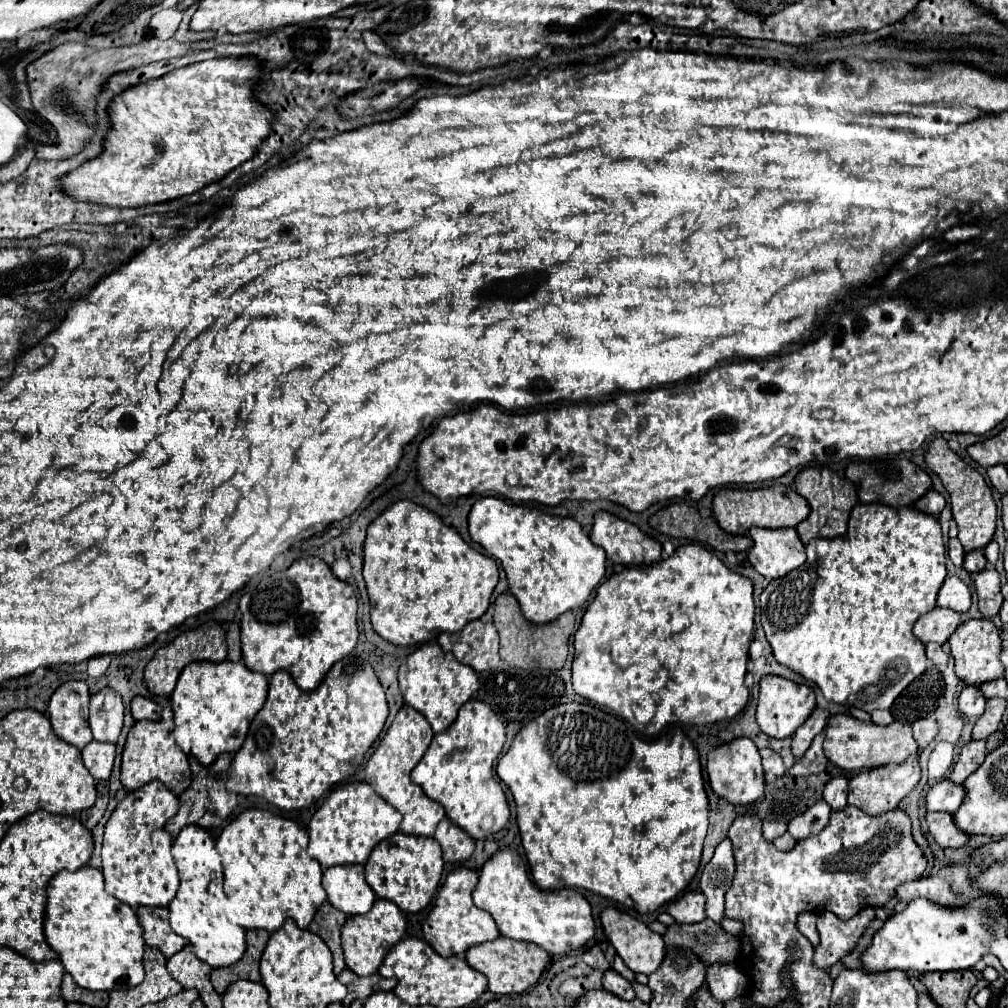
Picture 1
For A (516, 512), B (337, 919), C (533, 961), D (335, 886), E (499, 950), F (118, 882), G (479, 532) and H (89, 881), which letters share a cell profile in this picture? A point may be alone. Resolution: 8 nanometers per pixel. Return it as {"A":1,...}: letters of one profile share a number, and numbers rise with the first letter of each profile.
{"A":1,"B":2,"C":3,"D":4,"E":3,"F":5,"G":1,"H":6}

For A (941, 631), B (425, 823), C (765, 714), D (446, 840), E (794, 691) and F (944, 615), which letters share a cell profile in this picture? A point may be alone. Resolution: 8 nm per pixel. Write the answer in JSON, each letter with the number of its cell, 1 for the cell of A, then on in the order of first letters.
{"A":1,"B":2,"C":3,"D":4,"E":3,"F":1}

